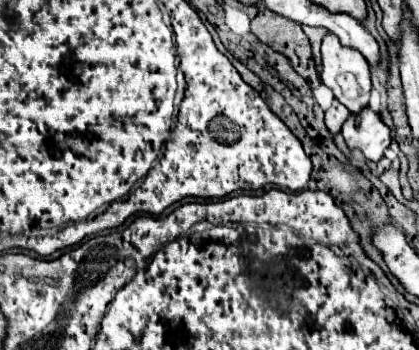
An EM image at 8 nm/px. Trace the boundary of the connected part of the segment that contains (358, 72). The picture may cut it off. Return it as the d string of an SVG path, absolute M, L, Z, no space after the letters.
M328 34L322 42L322 66L322 82L334 92L340 104L344 104L356 118L360 118L360 110L364 110L370 100L370 68L366 58L358 50L342 46L334 34Z

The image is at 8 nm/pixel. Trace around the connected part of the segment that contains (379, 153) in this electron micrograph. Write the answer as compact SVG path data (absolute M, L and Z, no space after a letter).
M370 108L362 112L358 124L354 122L354 118L348 118L342 126L342 136L348 148L360 150L364 158L372 162L378 162L390 146L390 130Z

